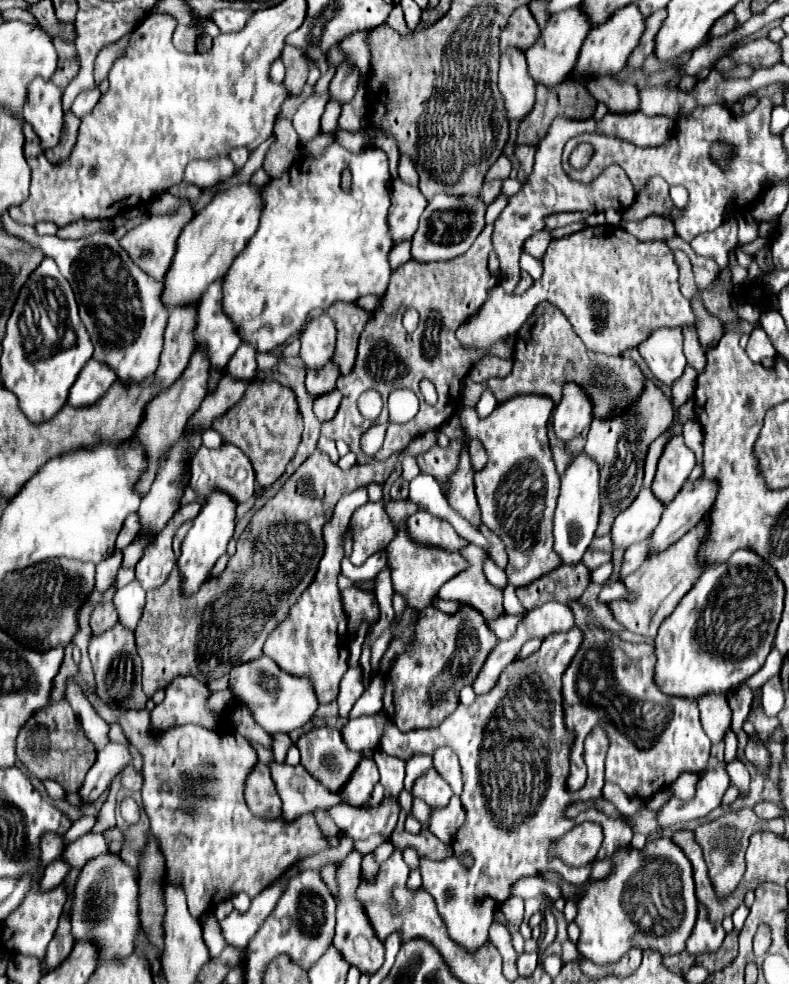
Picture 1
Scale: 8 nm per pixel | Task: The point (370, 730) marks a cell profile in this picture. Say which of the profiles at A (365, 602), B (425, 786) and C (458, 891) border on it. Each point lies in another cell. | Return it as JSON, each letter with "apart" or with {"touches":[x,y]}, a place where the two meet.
{"A":"apart","B":"apart","C":{"touches":[383,733]}}

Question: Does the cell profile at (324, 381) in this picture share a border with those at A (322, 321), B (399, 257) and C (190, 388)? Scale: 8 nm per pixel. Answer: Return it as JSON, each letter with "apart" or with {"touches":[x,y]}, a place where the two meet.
{"A":{"touches":[320,367]},"B":"apart","C":"apart"}

